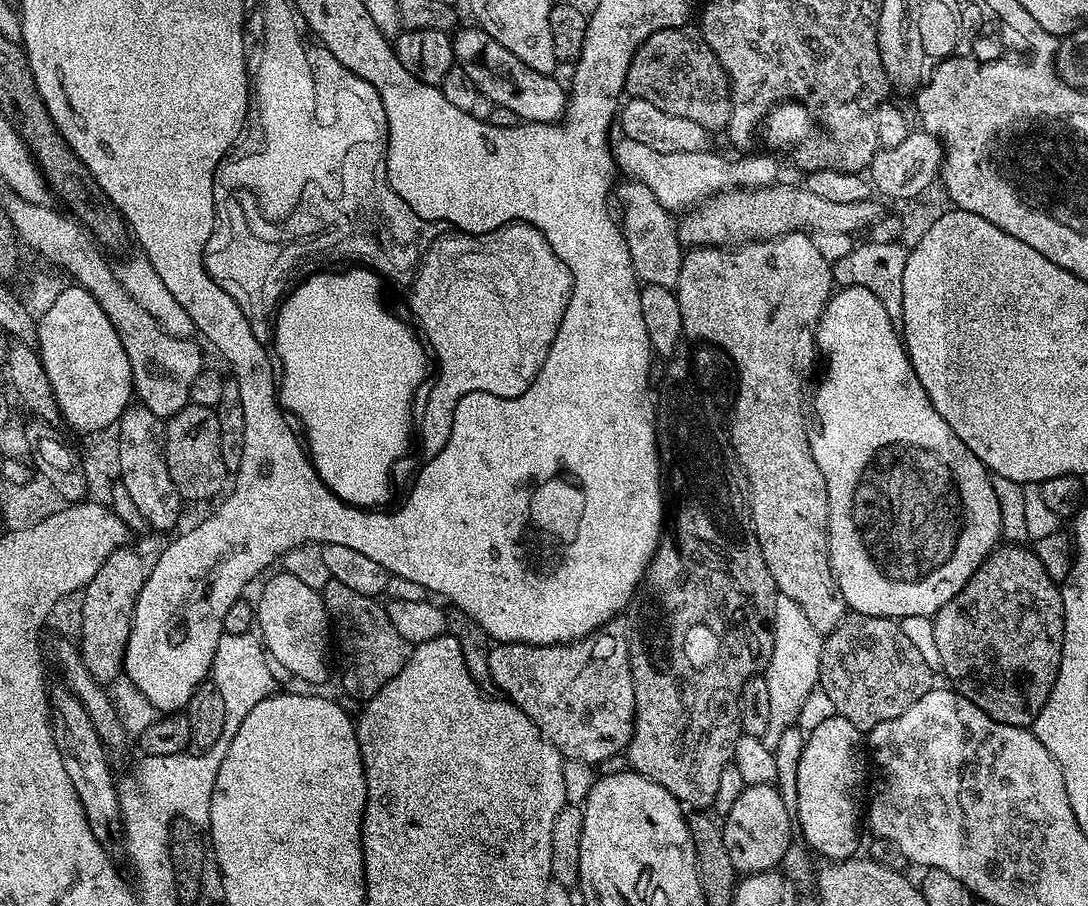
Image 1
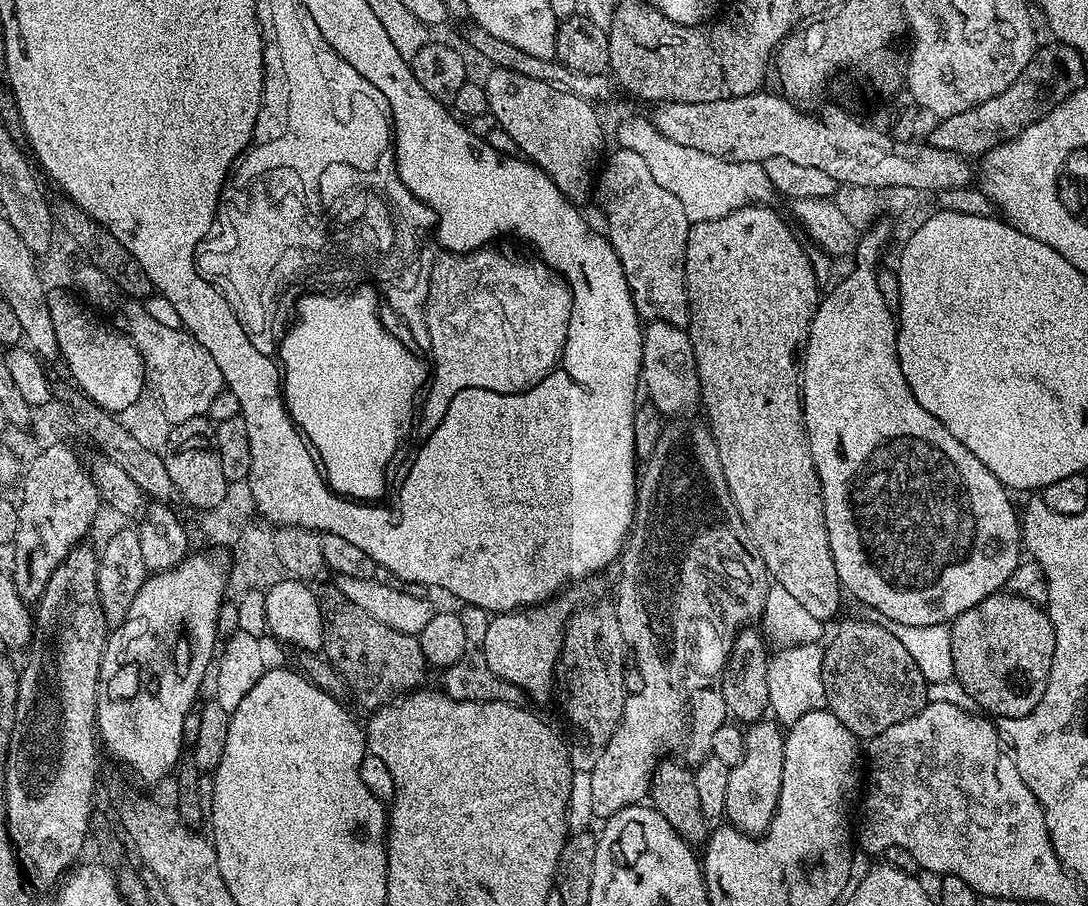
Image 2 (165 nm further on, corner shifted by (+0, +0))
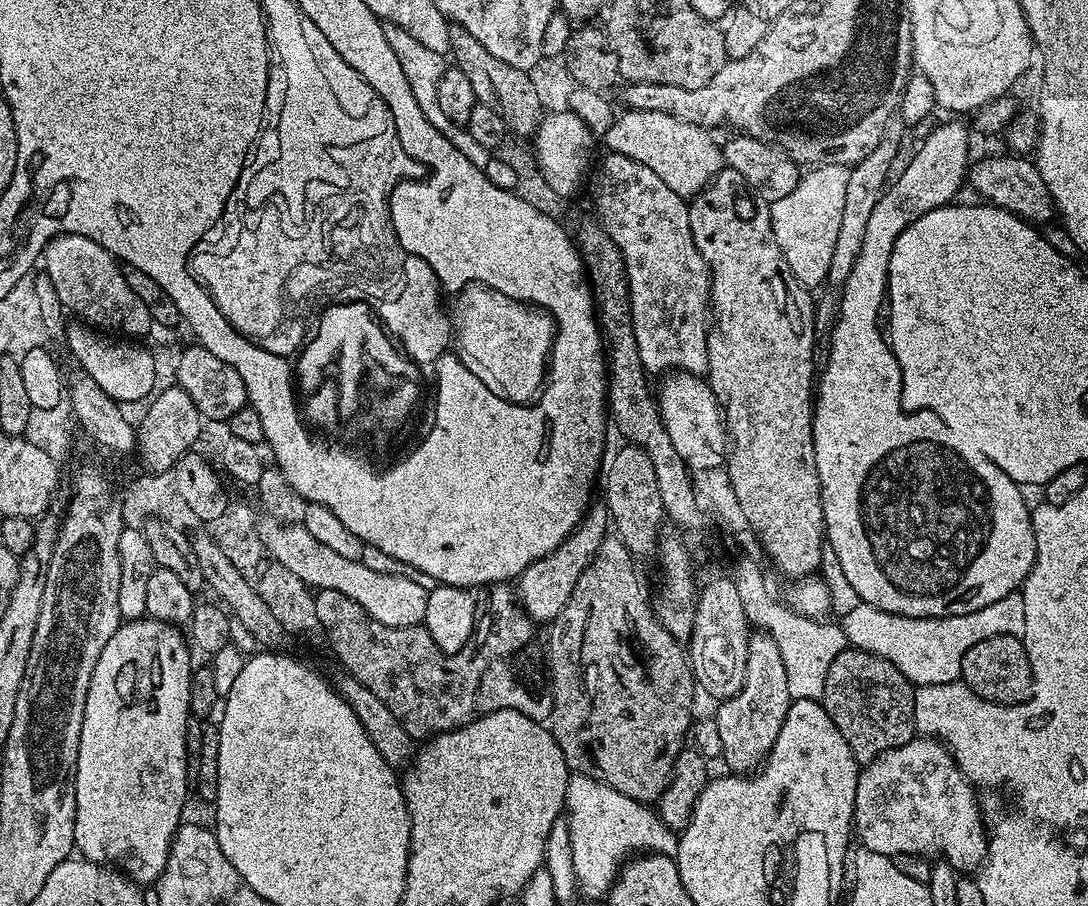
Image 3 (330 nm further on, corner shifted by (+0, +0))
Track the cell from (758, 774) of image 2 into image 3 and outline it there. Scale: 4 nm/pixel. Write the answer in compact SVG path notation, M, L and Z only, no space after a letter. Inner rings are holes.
M759 630L753 631L742 690L715 705L714 719L722 738L722 763L729 773L752 774L763 765L778 738L778 730L782 730L782 722L786 722L792 701L786 686L786 666L778 654L778 646L774 646L774 638Z

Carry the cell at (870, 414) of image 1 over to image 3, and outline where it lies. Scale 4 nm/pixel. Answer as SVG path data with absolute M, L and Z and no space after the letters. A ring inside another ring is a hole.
M952 118L949 124L940 124L924 140L924 145L912 156L912 161L904 168L900 177L889 183L880 196L878 206L874 206L870 214L870 223L866 226L866 238L862 240L862 250L858 250L858 262L854 262L854 270L850 278L844 283L838 296L838 313L836 322L832 325L830 339L832 345L828 348L828 361L823 361L822 371L818 376L818 383L814 388L814 407L812 409L812 437L814 438L814 458L818 470L820 483L820 497L824 511L824 535L827 547L836 555L836 564L844 575L846 583L852 587L857 601L874 606L883 612L909 616L910 618L938 618L939 616L965 616L974 610L982 610L982 606L990 606L990 602L998 602L998 598L1006 598L1006 594L1017 591L1023 585L1030 570L1036 565L1036 543L1034 542L1034 526L1030 504L1024 501L1021 485L1015 484L986 454L978 454L970 442L962 442L942 418L933 412L906 412L900 405L902 394L902 378L900 367L892 353L892 345L888 343L882 331L882 305L886 300L888 290L888 267L890 254L894 254L894 242L902 234L902 230L909 228L922 214L930 214L930 210L943 208L951 204L954 194L966 184L966 177L970 167L968 160L968 128L959 124L959 119Z

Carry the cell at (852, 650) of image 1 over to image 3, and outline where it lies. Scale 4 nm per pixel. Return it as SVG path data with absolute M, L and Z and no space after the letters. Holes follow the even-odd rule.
M848 647L842 654L834 658L830 669L826 672L826 681L821 696L821 704L829 714L831 721L842 733L842 738L850 746L856 762L860 765L868 764L888 749L897 749L915 737L913 722L915 691L913 685L901 674L890 661L876 656L872 652Z

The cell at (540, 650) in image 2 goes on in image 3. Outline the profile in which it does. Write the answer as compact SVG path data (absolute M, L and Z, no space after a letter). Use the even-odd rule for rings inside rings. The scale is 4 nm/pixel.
M593 503L585 511L579 526L553 552L526 566L524 573L515 581L514 596L531 620L551 622L556 619L557 614L566 606L570 594L574 594L574 585L578 583L578 578L582 578L582 570L586 570L586 566L594 562L594 554L598 554L598 546L602 546L609 532L607 503Z

